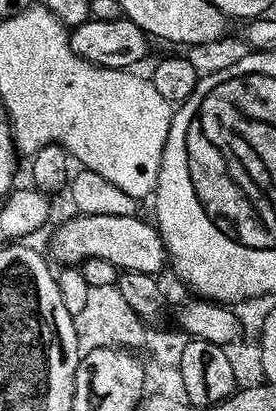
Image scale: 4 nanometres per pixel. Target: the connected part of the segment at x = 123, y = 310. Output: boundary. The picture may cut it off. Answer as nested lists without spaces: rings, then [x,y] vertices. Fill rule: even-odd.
[[[115,285],[89,287],[87,303],[85,303],[81,313],[74,316],[73,322],[75,323],[82,356],[90,354],[91,351],[103,346],[124,349],[144,347],[154,356],[153,359],[159,366],[173,372],[180,370],[184,348],[191,340],[189,334],[182,332],[180,329],[161,331],[162,329],[158,329],[156,326],[144,326],[140,318],[125,303],[122,293],[118,291]]]

